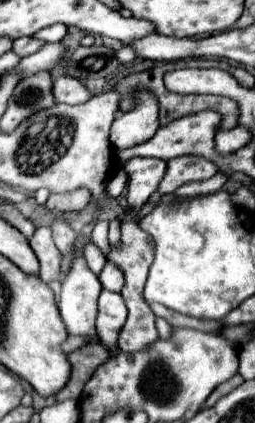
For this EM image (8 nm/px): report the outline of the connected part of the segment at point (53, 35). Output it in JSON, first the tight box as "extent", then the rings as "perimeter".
{"extent":[34,23,68,43],"perimeter":[[[56,23],[56,25],[50,25],[50,27],[42,29],[42,31],[38,31],[34,37],[42,39],[42,41],[48,41],[48,43],[58,43],[58,41],[66,35],[66,31],[68,31],[68,27],[66,27],[66,25]]]}

